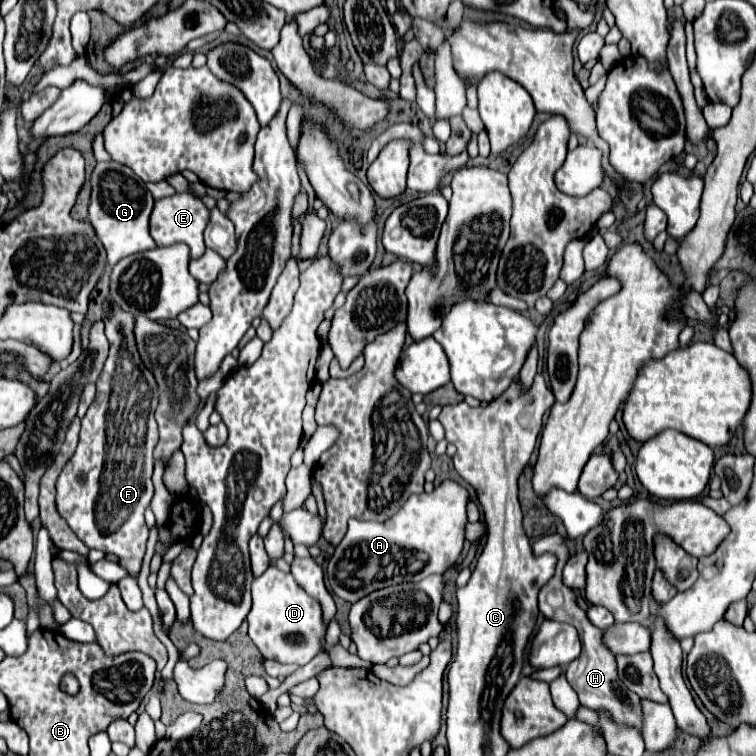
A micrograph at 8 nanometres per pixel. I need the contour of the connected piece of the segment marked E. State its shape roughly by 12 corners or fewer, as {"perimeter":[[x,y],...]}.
{"perimeter":[[190,192],[154,204],[150,234],[158,246],[184,242],[206,252],[210,210]]}

